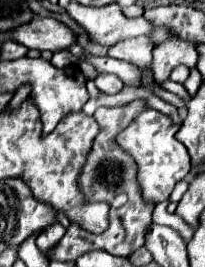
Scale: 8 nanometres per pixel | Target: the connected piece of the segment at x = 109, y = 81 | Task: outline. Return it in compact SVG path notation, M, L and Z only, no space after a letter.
M99 73L95 79L95 85L103 91L103 93L117 93L123 89L123 81L113 75L113 73Z

